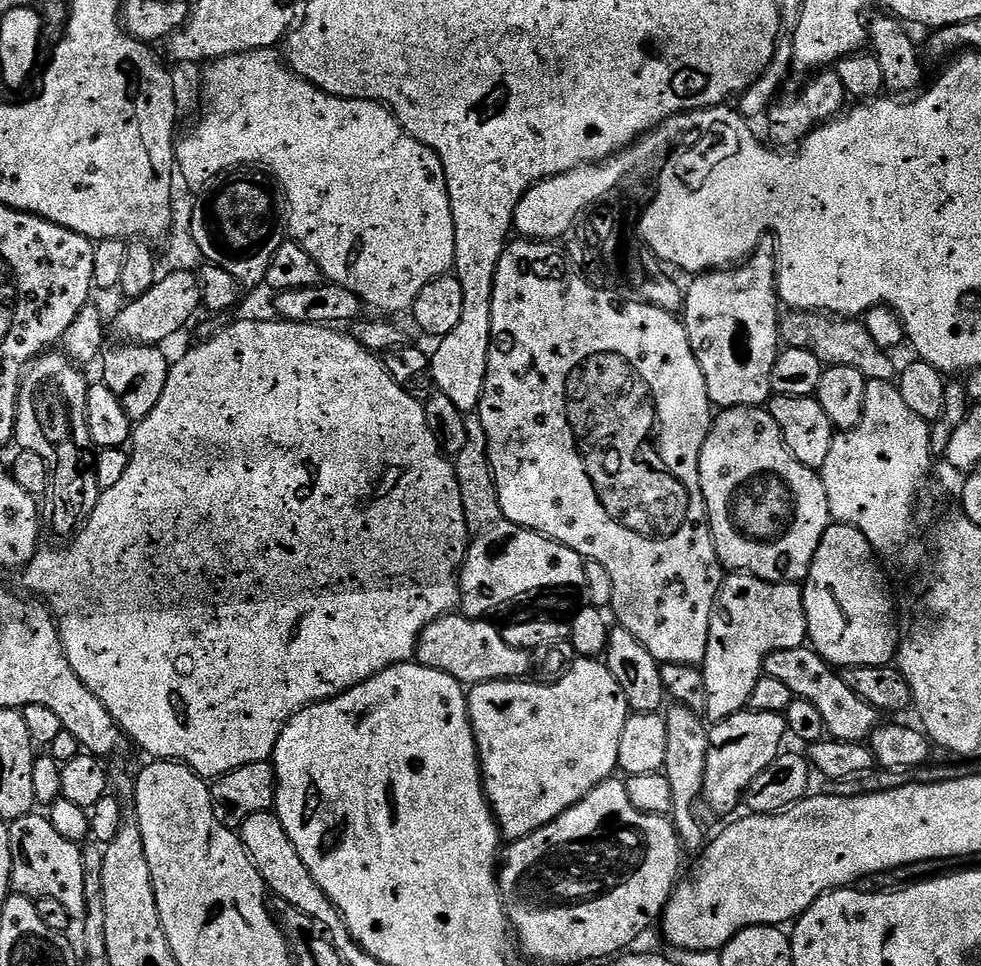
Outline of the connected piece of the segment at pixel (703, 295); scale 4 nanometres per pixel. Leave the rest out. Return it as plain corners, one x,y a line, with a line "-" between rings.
762,242
752,255
739,266
723,270
709,270
691,277
684,292
682,319
690,338
694,358
702,366
702,378
706,378
706,390
710,402
717,409
758,408
767,405
772,390
774,362
782,351
780,322
782,305
776,294
776,245

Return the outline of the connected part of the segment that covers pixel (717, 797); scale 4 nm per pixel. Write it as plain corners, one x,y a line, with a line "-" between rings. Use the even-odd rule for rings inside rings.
745,710
730,718
713,723
708,734
708,753
704,770
703,803
716,812
732,812
741,807
744,791
780,755
786,725
778,712

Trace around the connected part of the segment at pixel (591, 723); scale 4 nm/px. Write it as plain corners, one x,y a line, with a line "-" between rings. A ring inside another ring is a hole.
578,658
574,666
558,682
553,684
542,684
531,682
524,678
514,680
487,680
485,684
474,684
467,689
468,697
468,717
474,730
476,748
480,751
480,775
484,781
484,794
488,798
488,805
492,808
492,814
496,818
496,823
500,826
503,839
511,842
521,840
534,830
546,826
554,818
558,818
562,813
574,806
590,790
594,790
604,780
613,779
614,773
619,769
618,746
622,739
622,730
626,727
630,715
630,709
626,702
626,694
622,694
622,686
618,686
618,678
610,674
607,663
600,658

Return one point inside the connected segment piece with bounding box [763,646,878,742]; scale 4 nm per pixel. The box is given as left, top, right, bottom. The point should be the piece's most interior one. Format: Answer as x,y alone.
846,717

